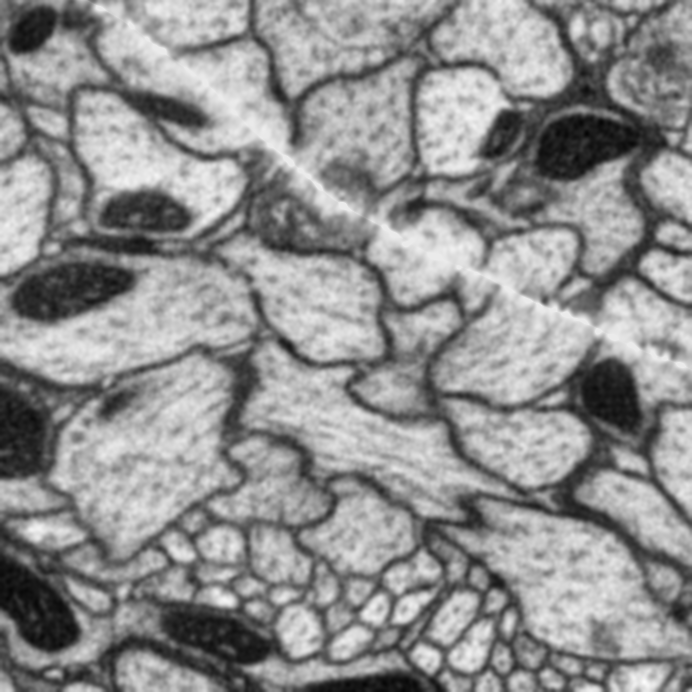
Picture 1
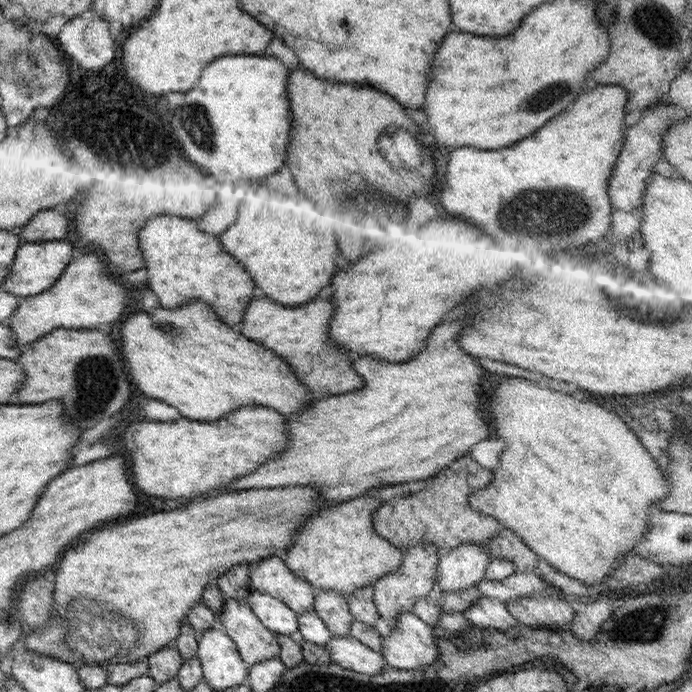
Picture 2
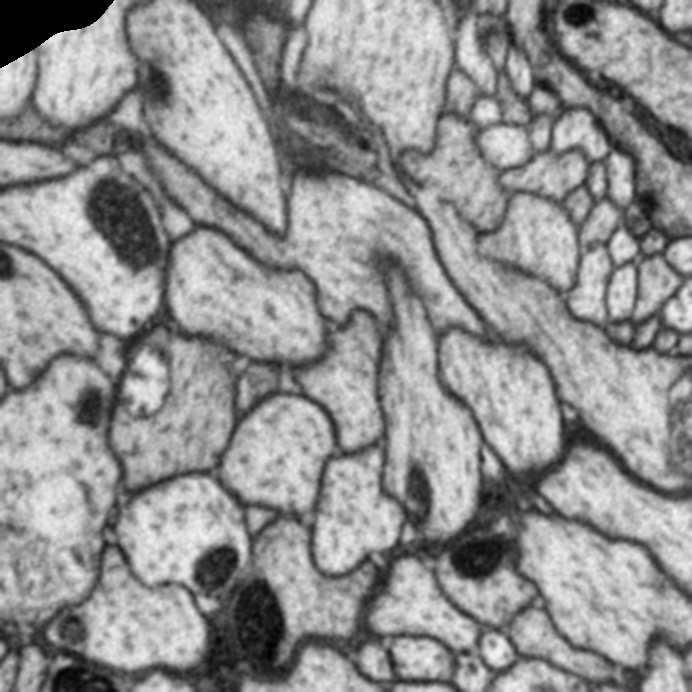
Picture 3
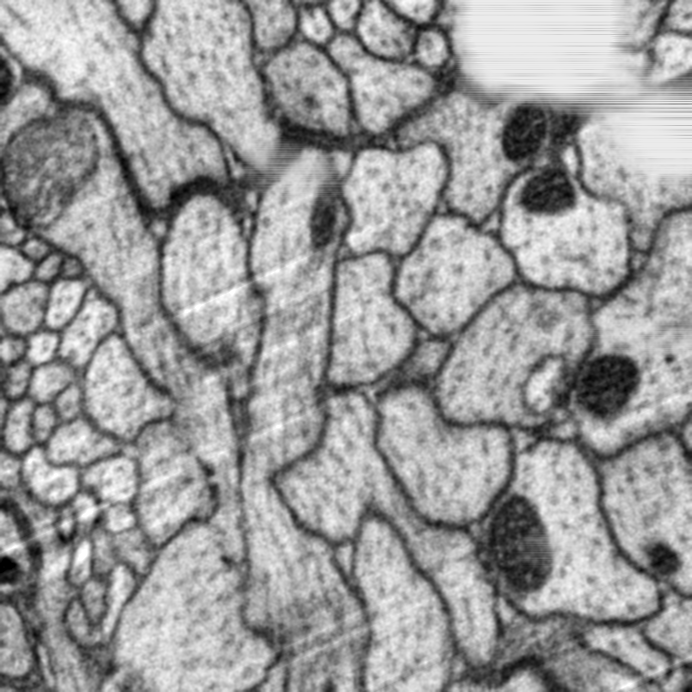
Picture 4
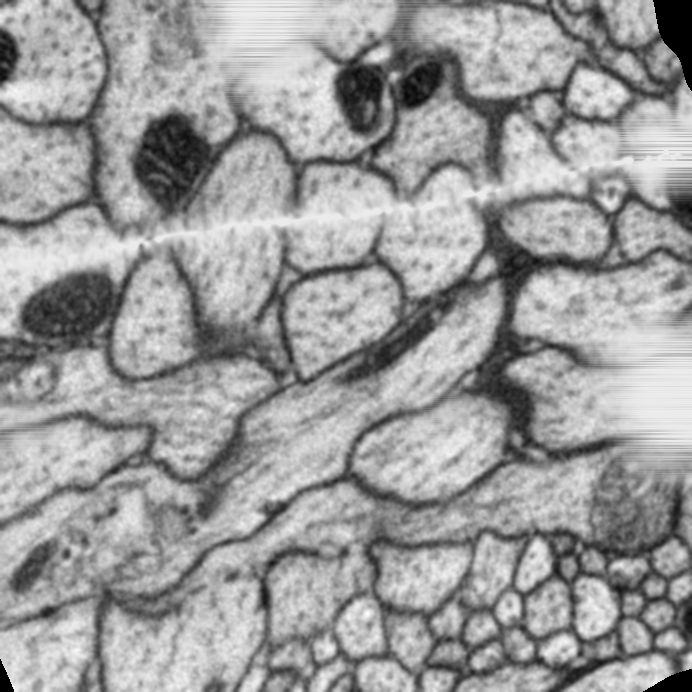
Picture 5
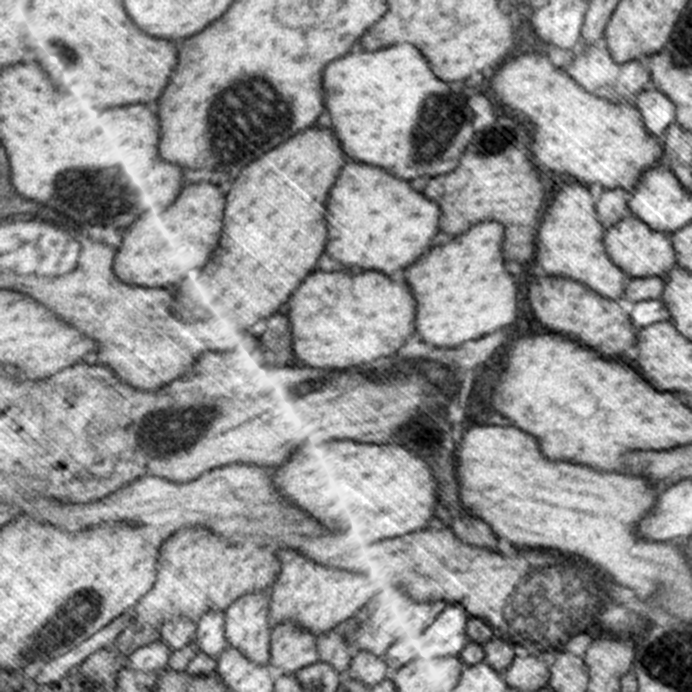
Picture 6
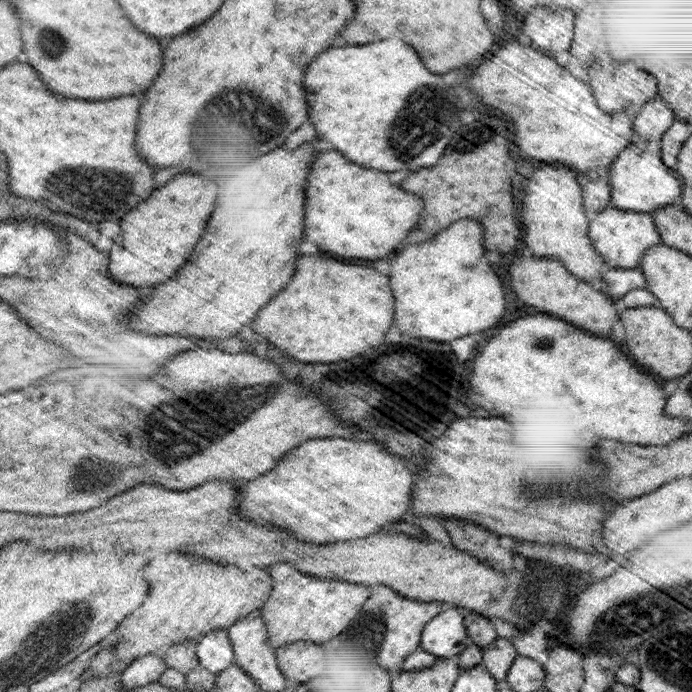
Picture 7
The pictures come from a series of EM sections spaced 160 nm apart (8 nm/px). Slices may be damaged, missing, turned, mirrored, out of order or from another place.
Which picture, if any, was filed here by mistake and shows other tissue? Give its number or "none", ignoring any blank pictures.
none

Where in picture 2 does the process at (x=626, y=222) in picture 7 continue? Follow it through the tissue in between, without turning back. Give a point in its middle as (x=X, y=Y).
(x=36, y=266)

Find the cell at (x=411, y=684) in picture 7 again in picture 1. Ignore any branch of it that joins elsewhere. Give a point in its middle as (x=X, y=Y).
(x=451, y=617)

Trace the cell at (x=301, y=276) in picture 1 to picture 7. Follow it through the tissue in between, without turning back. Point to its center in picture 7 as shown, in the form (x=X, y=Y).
(x=154, y=241)

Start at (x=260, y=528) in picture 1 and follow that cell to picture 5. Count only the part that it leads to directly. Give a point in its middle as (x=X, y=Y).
(x=409, y=639)

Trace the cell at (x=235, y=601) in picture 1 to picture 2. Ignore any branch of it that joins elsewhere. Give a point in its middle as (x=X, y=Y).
(x=487, y=613)

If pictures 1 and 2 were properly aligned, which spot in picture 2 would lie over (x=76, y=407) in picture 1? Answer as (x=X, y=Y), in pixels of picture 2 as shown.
(x=616, y=412)

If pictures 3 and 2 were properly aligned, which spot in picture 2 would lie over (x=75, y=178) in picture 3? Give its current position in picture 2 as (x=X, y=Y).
(x=617, y=188)

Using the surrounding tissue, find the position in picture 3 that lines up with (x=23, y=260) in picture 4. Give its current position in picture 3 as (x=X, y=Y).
(x=680, y=320)

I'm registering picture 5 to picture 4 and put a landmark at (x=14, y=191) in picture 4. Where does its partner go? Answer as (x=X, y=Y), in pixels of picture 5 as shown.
(x=649, y=542)

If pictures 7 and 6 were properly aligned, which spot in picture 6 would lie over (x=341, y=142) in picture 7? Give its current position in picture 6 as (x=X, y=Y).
(x=344, y=147)

